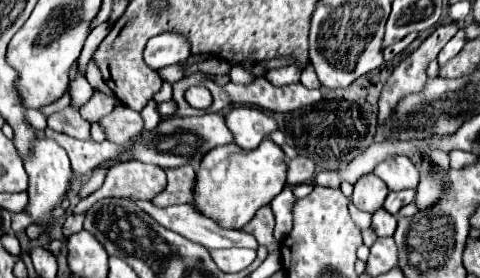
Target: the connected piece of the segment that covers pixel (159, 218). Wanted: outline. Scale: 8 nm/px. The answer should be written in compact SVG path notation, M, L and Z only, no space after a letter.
M127 198L129 202L133 202L135 206L139 206L139 210L147 212L147 216L151 216L155 222L159 222L161 226L185 236L187 240L199 242L207 248L231 248L231 246L243 246L243 248L257 248L257 240L243 232L243 230L227 230L227 228L219 228L219 224L215 224L211 218L201 216L201 212L195 208L195 204L179 204L179 206L167 206L167 208L157 208L153 202L149 200L137 200L137 198Z

